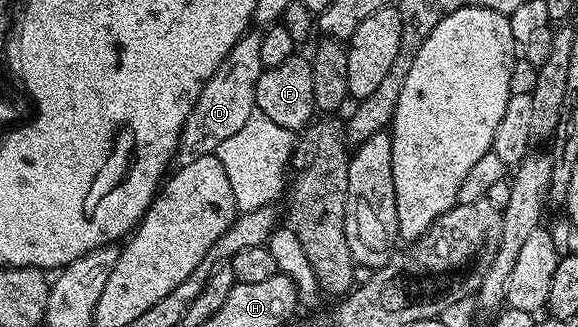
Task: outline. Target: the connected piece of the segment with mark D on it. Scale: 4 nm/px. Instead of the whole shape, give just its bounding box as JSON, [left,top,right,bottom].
[177,30,263,165]

